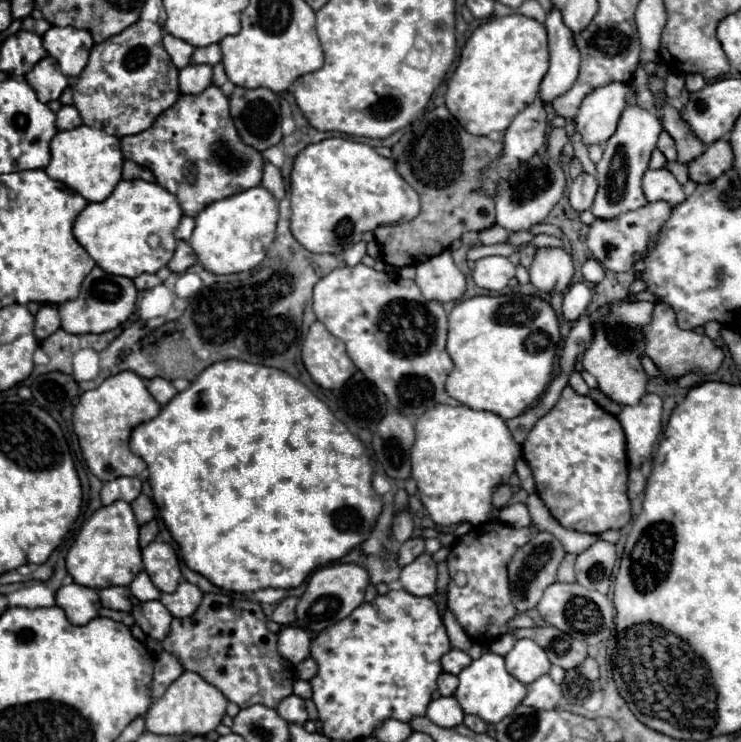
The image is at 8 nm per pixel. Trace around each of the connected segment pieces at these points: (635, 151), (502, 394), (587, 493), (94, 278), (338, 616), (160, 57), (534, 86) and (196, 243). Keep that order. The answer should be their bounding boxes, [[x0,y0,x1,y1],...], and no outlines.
[[591,92,661,220],[447,296,559,420],[523,386,631,534],[59,266,137,334],[295,564,369,634],[69,20,179,138],[445,14,547,134],[189,186,277,274]]

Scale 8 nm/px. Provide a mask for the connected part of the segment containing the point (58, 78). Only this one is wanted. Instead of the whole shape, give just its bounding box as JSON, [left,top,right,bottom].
[25,56,67,104]

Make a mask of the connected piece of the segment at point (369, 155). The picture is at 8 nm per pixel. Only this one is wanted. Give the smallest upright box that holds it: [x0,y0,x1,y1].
[291,138,419,254]

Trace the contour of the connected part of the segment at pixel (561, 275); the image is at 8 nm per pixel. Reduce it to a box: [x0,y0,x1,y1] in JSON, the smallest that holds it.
[529,248,573,292]

